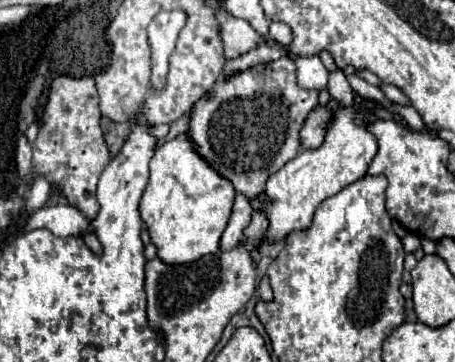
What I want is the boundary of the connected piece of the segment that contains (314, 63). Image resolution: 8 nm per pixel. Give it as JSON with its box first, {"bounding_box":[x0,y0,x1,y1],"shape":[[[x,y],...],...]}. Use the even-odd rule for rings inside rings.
{"bounding_box":[294,56,328,90],"shape":[[[294,56],[296,76],[300,88],[314,88],[320,90],[328,82],[328,70],[324,68],[318,56]]]}

